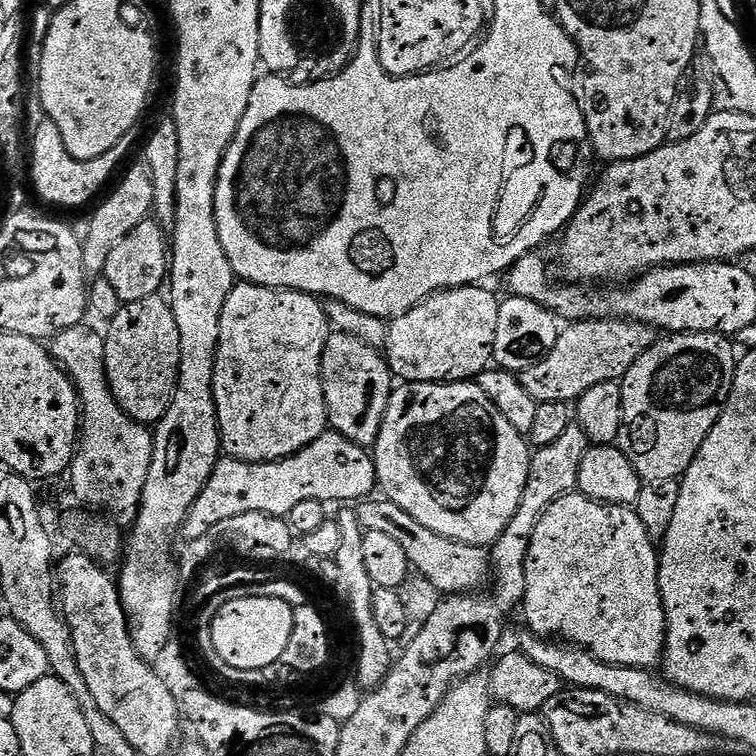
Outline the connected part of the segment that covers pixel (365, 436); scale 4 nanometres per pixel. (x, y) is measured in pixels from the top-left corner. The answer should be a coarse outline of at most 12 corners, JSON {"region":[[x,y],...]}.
{"region":[[333,331],[324,351],[331,427],[371,449],[394,391],[388,361]]}

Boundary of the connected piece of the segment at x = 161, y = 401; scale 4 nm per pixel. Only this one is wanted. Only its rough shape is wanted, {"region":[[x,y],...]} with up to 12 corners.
{"region":[[157,294],[104,336],[108,386],[155,426],[172,405],[180,335]]}

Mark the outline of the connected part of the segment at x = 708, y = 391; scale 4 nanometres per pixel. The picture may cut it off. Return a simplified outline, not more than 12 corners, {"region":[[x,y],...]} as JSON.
{"region":[[716,332],[657,339],[620,384],[622,450],[680,480],[734,395]]}

